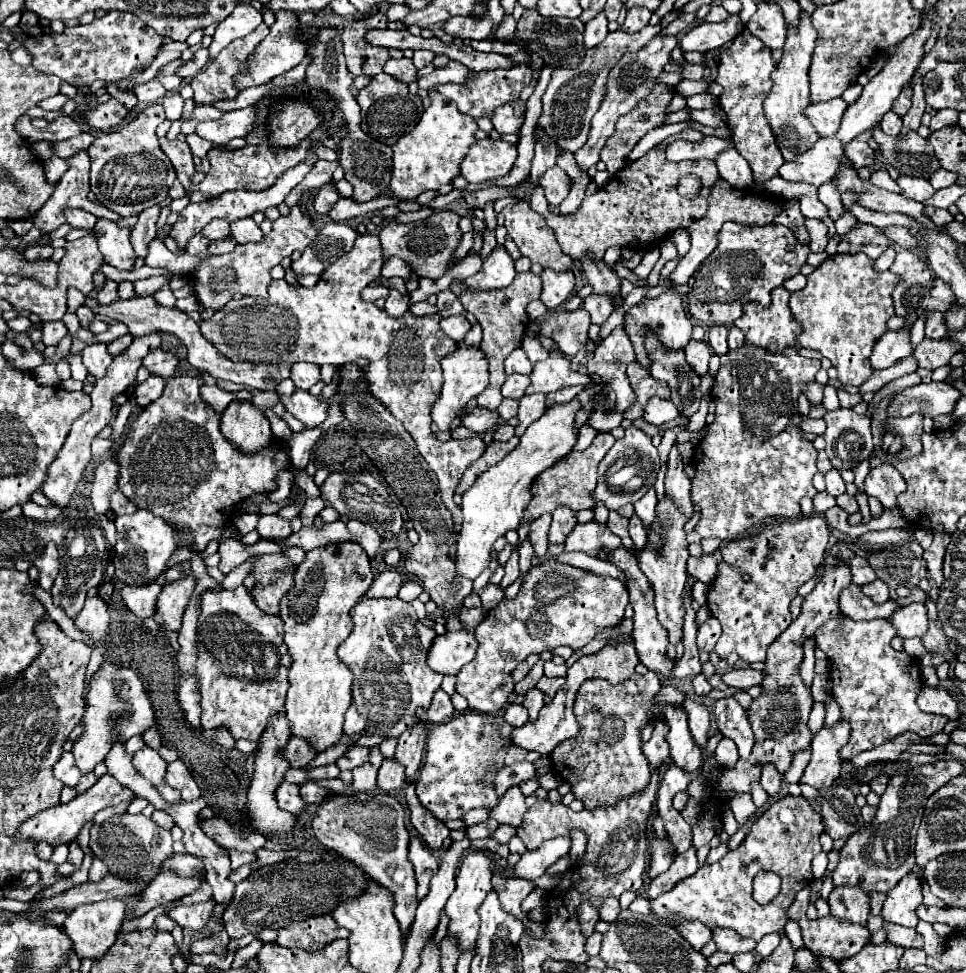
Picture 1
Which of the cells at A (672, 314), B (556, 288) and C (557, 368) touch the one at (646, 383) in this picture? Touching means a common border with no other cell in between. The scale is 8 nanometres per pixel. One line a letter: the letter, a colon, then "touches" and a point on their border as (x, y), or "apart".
A: touches (642, 364)
B: apart
C: apart

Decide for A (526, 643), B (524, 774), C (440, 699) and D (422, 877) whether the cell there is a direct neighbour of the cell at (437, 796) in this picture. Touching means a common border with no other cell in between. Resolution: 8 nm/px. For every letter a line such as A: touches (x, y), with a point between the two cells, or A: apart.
A: touches (484, 713)
B: touches (494, 779)
C: touches (442, 722)
D: apart

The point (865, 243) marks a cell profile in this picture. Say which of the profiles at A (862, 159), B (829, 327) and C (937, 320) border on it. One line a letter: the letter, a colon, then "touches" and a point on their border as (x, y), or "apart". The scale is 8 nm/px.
A: apart
B: touches (857, 252)
C: apart

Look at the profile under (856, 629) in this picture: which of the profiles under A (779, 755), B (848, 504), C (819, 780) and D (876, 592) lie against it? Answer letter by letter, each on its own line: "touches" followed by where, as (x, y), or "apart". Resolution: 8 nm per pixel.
A: touches (824, 624)
B: apart
C: touches (848, 738)
D: apart

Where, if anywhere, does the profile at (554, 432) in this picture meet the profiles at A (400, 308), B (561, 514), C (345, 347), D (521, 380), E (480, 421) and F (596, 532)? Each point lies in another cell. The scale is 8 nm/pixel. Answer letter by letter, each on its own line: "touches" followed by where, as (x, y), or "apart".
A: apart
B: apart
C: touches (461, 518)
D: apart
E: apart
F: apart

